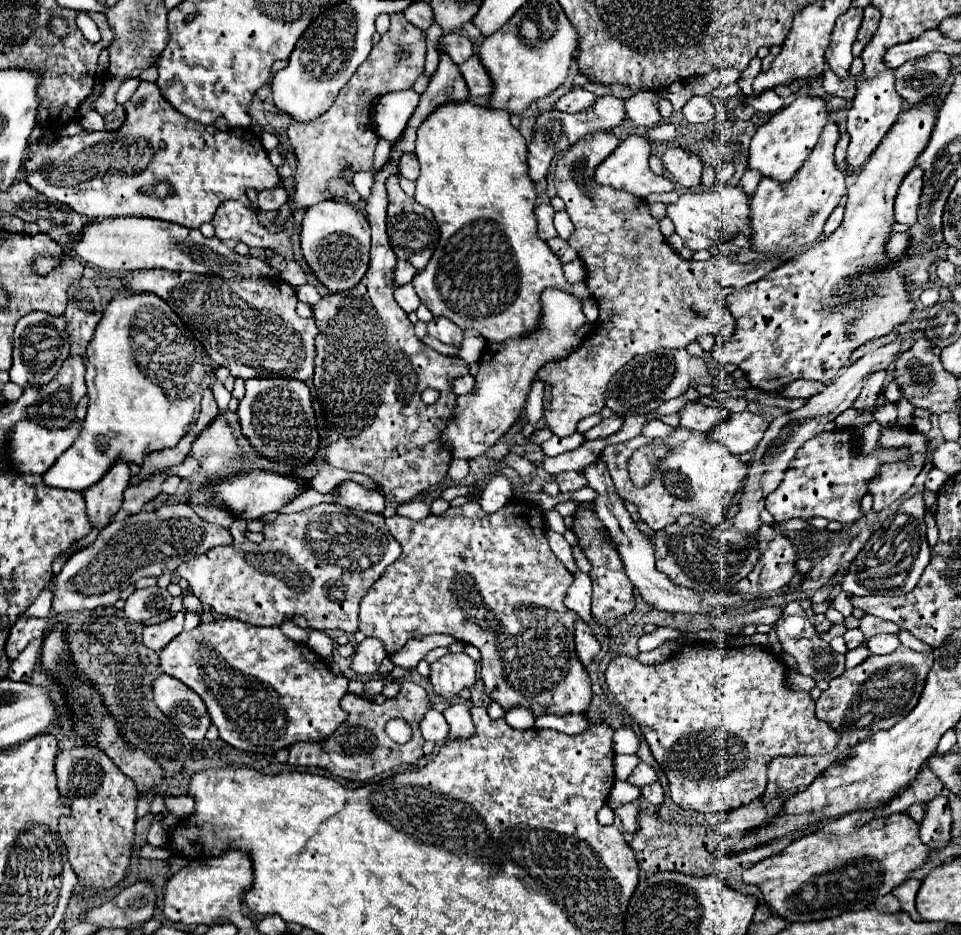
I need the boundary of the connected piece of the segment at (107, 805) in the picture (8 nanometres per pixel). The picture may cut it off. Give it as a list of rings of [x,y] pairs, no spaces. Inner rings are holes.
[[[74,746],[62,750],[56,756],[56,776],[58,790],[62,792],[64,802],[70,806],[70,816],[62,818],[60,836],[68,848],[68,858],[78,874],[80,888],[78,892],[100,892],[110,886],[116,886],[126,876],[126,866],[130,858],[130,848],[134,846],[134,824],[136,824],[136,784],[96,746]]]

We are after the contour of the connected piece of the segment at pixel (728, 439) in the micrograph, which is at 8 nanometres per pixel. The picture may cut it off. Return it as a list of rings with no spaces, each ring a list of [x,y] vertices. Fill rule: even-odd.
[[[744,410],[738,414],[730,414],[728,422],[720,422],[720,426],[712,432],[712,438],[728,446],[732,454],[746,454],[758,446],[766,428],[768,422],[762,414]]]

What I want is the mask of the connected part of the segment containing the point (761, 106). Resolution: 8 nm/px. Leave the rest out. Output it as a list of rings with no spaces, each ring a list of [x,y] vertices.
[[[768,90],[768,92],[760,94],[758,98],[748,100],[748,104],[750,104],[756,112],[770,112],[770,114],[774,114],[774,112],[778,112],[786,102],[784,102],[784,98],[776,96],[772,90]]]

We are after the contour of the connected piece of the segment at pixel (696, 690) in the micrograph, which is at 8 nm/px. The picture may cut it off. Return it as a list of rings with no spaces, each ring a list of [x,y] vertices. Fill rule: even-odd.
[[[692,642],[680,648],[680,652],[676,652],[672,658],[668,658],[662,664],[652,664],[646,666],[642,662],[638,662],[632,656],[614,656],[604,672],[606,676],[606,684],[610,694],[616,698],[616,702],[630,714],[630,718],[638,724],[640,732],[644,734],[652,756],[656,758],[656,762],[660,764],[660,768],[664,770],[668,784],[670,784],[670,796],[672,800],[686,810],[698,810],[698,812],[720,812],[720,810],[730,810],[730,808],[738,808],[738,806],[748,806],[752,804],[766,786],[766,766],[772,758],[776,756],[824,756],[828,752],[832,752],[838,742],[840,742],[840,732],[834,730],[828,722],[822,722],[814,716],[814,702],[810,698],[808,692],[794,692],[786,686],[786,666],[766,648],[762,646],[740,646],[740,648],[730,648],[730,646],[714,646],[714,644],[704,644],[704,642]]]

